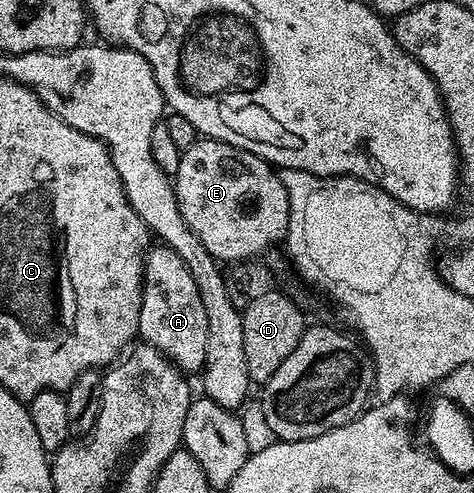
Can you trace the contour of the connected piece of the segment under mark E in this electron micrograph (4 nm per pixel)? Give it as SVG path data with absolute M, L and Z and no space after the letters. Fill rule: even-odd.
M197 138L194 145L180 152L178 173L174 177L178 209L186 217L186 225L194 229L198 241L221 264L231 265L241 261L252 261L267 247L283 240L288 234L290 201L286 197L286 185L282 185L277 168L262 157L234 145L226 145L217 139Z

